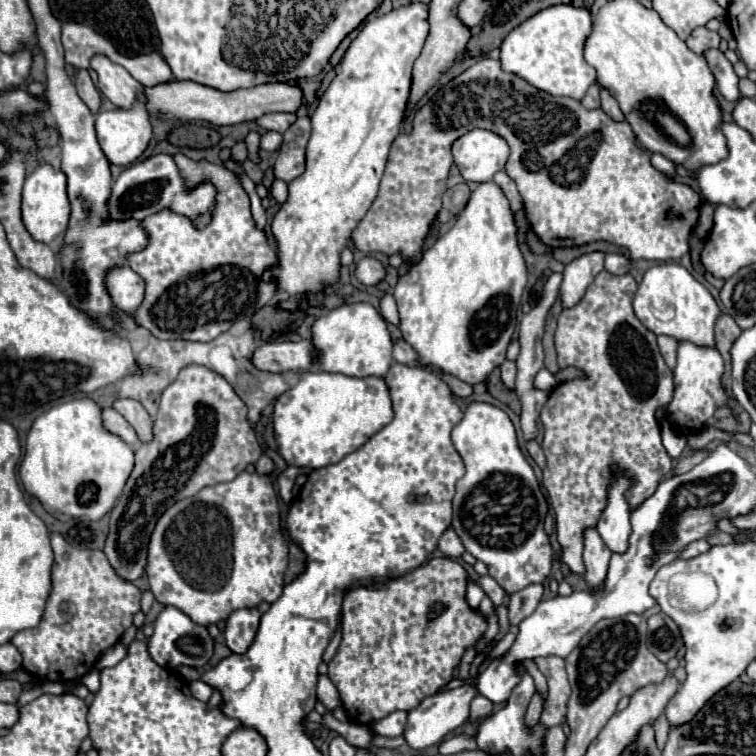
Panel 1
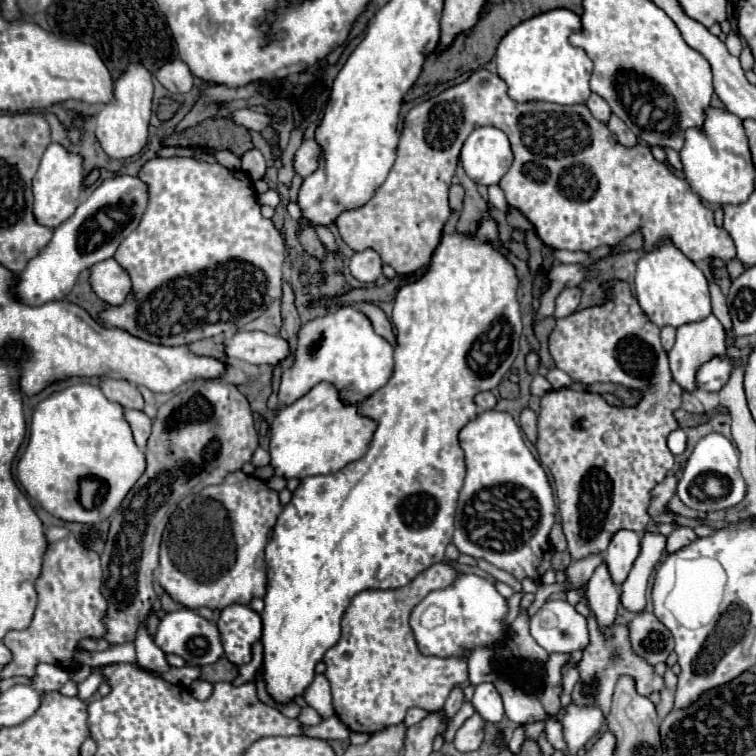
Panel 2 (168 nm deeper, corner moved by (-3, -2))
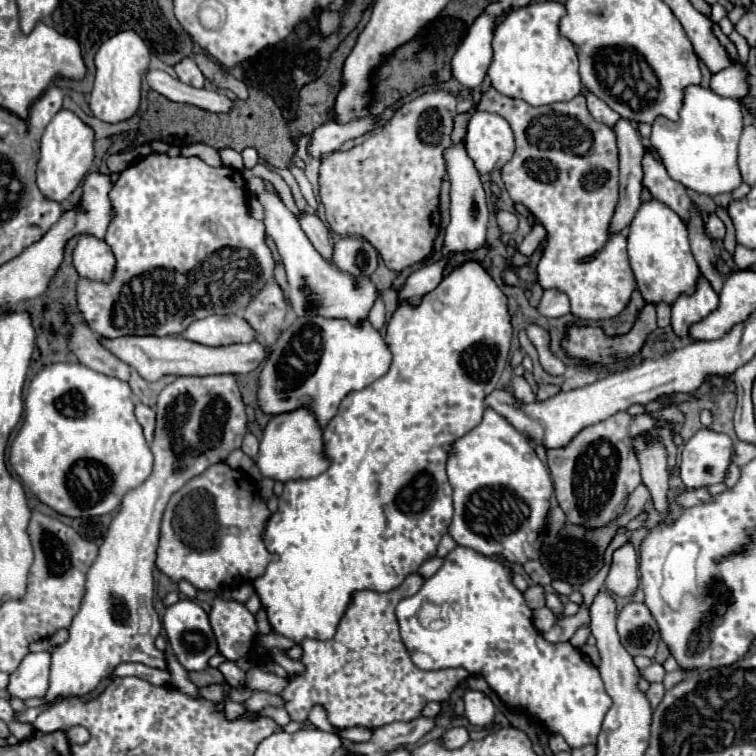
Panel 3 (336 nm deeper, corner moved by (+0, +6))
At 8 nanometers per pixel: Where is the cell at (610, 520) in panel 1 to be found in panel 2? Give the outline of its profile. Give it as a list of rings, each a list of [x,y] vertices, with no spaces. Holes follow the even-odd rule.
[[[622,529],[606,549],[606,565],[616,585],[622,585],[640,553],[640,535]]]

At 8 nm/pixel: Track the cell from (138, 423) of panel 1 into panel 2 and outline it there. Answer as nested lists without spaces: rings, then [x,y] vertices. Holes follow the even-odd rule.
[[[102,377],[100,387],[104,389],[104,395],[110,401],[120,401],[126,409],[144,409],[144,399],[136,385],[124,379],[112,379],[112,377]]]

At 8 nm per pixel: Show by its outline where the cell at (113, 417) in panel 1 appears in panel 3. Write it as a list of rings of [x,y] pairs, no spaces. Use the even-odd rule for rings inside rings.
[[[137,403],[135,405],[135,417],[139,421],[139,425],[143,427],[143,435],[145,435],[145,441],[151,443],[153,439],[153,429],[155,429],[155,411],[143,403]]]

